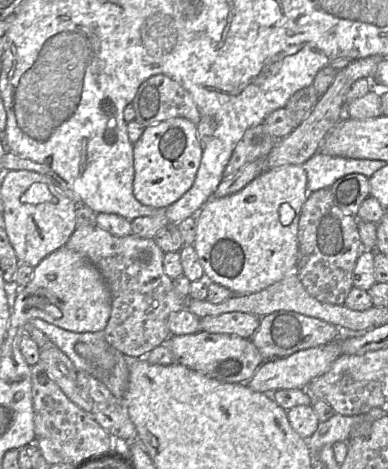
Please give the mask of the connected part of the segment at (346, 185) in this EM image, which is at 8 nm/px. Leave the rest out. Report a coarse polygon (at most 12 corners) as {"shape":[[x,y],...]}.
{"shape":[[353,173],[330,191],[335,205],[357,216],[370,196],[369,178]]}

